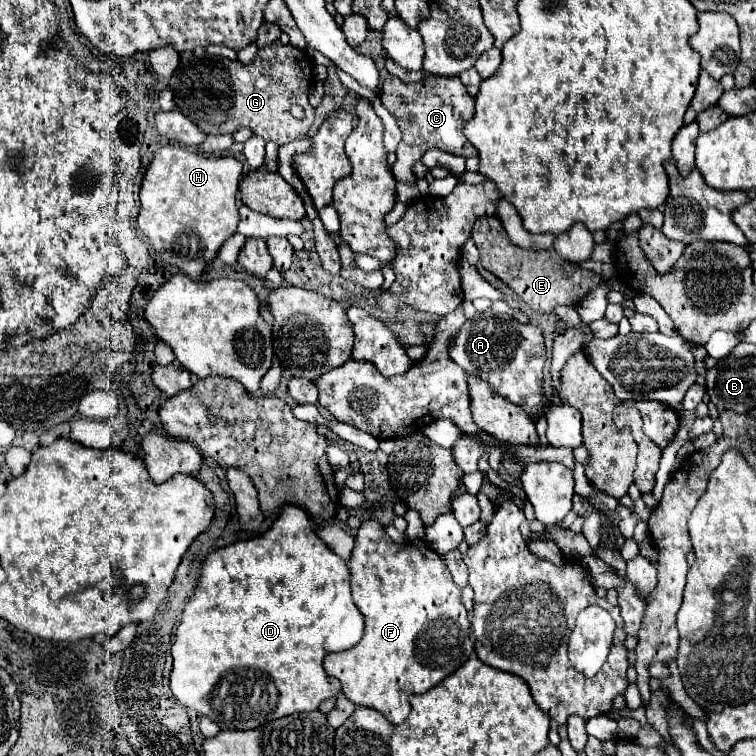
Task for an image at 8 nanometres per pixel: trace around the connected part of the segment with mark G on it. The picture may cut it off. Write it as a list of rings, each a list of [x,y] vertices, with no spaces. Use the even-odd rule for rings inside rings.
[[[272,43],[262,49],[262,59],[250,64],[230,61],[226,57],[206,55],[202,49],[182,53],[180,65],[170,79],[170,91],[180,113],[192,119],[206,135],[234,133],[248,127],[264,141],[274,141],[278,147],[304,137],[314,122],[315,109],[308,100],[313,83],[313,62],[294,45]],[[260,64],[260,67],[257,65]],[[302,65],[306,69],[302,69]],[[298,103],[304,109],[304,119],[290,115],[290,107]]]

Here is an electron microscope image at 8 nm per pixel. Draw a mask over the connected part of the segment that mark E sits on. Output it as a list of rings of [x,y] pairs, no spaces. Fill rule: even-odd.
[[[496,215],[480,217],[472,229],[472,239],[476,241],[476,247],[480,251],[480,261],[484,269],[502,279],[536,313],[552,313],[556,305],[576,303],[582,293],[596,289],[602,281],[598,273],[580,269],[578,265],[564,261],[554,249],[534,251],[514,245]]]

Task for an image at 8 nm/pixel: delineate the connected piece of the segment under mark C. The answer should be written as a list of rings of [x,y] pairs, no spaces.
[[[388,75],[380,101],[396,117],[402,131],[400,149],[396,151],[396,163],[392,167],[396,181],[412,185],[416,181],[416,177],[412,177],[412,167],[428,149],[440,149],[462,157],[478,155],[478,149],[462,133],[462,123],[474,115],[474,99],[458,77],[426,75],[422,83],[404,83],[398,77]]]

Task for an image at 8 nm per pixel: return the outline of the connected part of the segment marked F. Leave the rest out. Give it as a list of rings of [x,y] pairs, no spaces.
[[[374,517],[362,521],[348,567],[352,573],[352,599],[364,615],[366,631],[360,643],[352,649],[328,653],[324,659],[324,669],[332,677],[340,679],[342,693],[350,697],[354,705],[374,707],[388,717],[390,723],[400,725],[410,715],[410,695],[424,693],[438,685],[444,677],[460,669],[474,653],[474,641],[470,637],[472,627],[466,609],[460,603],[462,589],[452,581],[450,571],[434,549],[430,549],[426,543],[416,545],[410,541],[406,541],[402,549],[400,543],[386,535],[384,525],[380,525]]]

